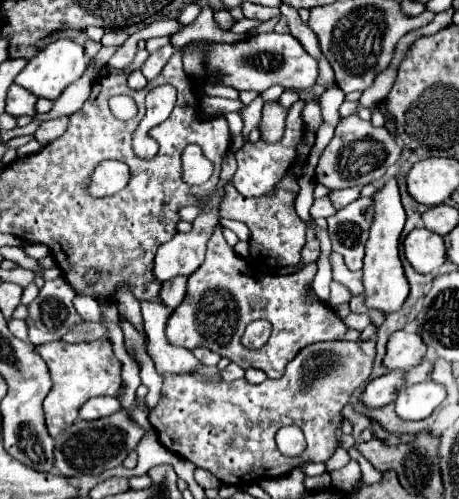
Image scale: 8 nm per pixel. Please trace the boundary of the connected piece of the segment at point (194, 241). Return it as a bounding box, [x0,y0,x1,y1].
[153,180,229,282]

